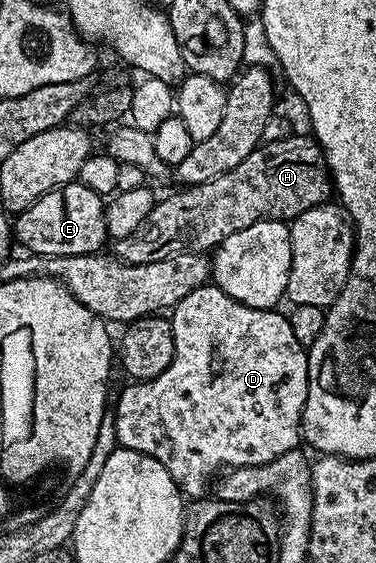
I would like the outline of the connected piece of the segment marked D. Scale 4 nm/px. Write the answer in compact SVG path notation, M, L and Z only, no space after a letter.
M215 284L200 286L194 292L190 292L190 296L183 298L171 311L174 360L170 364L170 368L166 368L166 372L162 372L162 376L152 378L149 382L133 381L128 384L132 386L126 387L121 392L120 399L116 402L116 414L114 413L117 443L125 450L142 452L146 456L158 460L158 464L162 464L162 468L166 468L166 472L170 472L170 476L185 499L203 499L209 493L214 479L225 468L266 464L268 461L274 460L275 457L282 456L284 452L290 452L301 445L300 421L308 395L308 351L305 346L298 344L298 339L294 337L294 331L290 328L287 317L283 313L279 314L280 312L276 308L270 310L250 308L246 304L226 296L226 292L219 290Z

